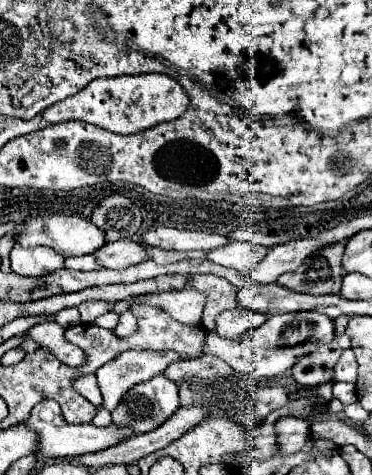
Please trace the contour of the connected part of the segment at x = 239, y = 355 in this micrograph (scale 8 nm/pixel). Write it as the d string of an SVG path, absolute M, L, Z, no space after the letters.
M291 312L291 314L275 314L269 316L265 324L255 330L247 330L237 338L221 338L215 332L207 332L207 340L203 344L203 354L219 356L227 362L235 372L241 372L249 378L275 378L285 374L295 366L299 358L291 354L291 348L305 344L305 342L329 342L335 338L335 328L331 318L319 312Z

